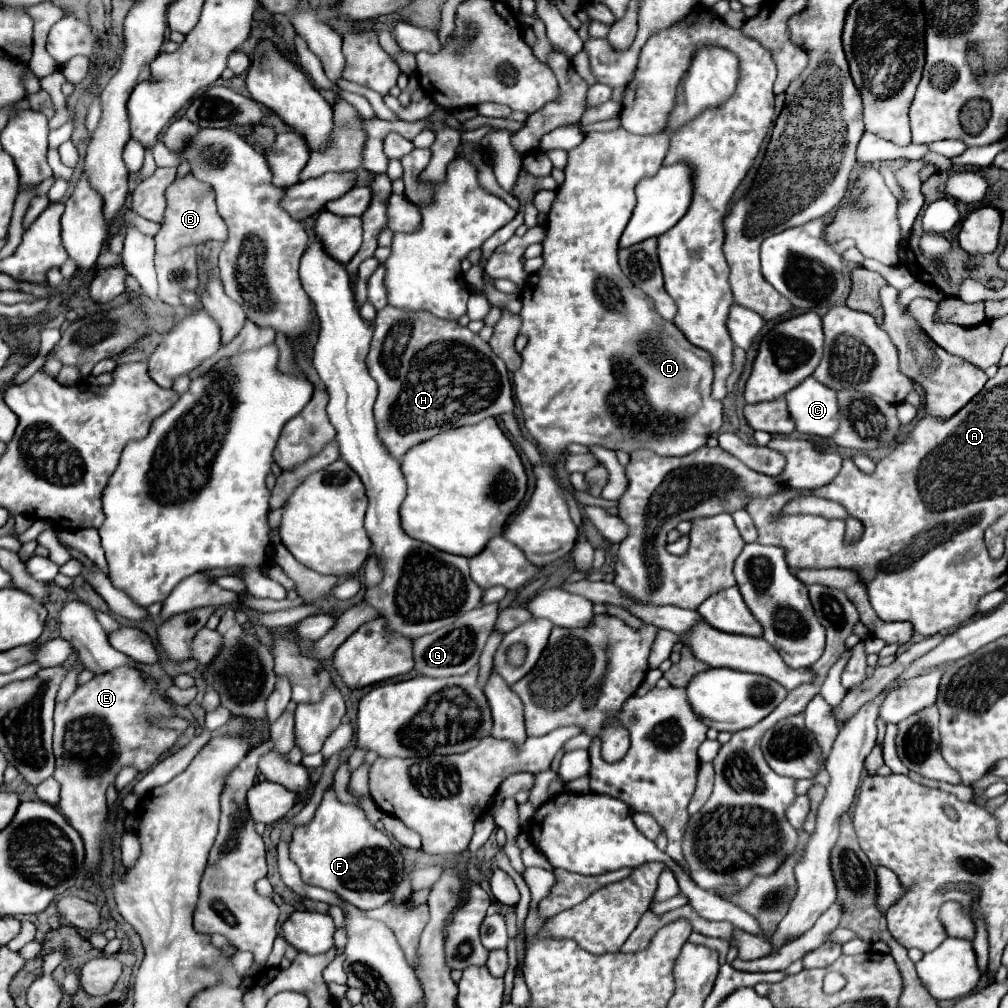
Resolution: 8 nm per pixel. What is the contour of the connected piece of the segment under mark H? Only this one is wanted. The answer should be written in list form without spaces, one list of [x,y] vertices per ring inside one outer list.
[[[390,304],[378,310],[366,366],[370,376],[378,382],[378,400],[374,404],[378,436],[396,460],[400,460],[412,446],[418,446],[436,434],[478,424],[484,418],[498,418],[514,410],[512,386],[506,366],[492,352],[492,348],[478,334],[470,332],[458,322],[436,318],[426,310],[410,312]]]

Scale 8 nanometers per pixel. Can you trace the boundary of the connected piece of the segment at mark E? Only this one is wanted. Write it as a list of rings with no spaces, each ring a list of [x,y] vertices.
[[[114,668],[112,672],[96,674],[90,682],[76,688],[76,692],[64,702],[56,702],[54,710],[54,756],[56,770],[54,780],[60,784],[60,800],[58,808],[66,816],[66,820],[80,832],[86,846],[86,868],[94,870],[100,866],[100,842],[106,830],[106,788],[116,780],[116,774],[124,766],[136,766],[138,772],[148,770],[158,756],[172,748],[178,740],[180,732],[176,730],[160,730],[152,726],[152,716],[174,716],[176,712],[170,708],[166,700],[156,694],[156,682],[152,678],[142,678],[134,668]]]

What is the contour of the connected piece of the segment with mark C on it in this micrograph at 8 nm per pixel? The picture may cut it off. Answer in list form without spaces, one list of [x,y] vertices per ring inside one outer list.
[[[812,376],[806,378],[798,388],[790,390],[786,394],[786,402],[798,432],[830,438],[838,430],[840,410],[836,392],[824,388]]]

